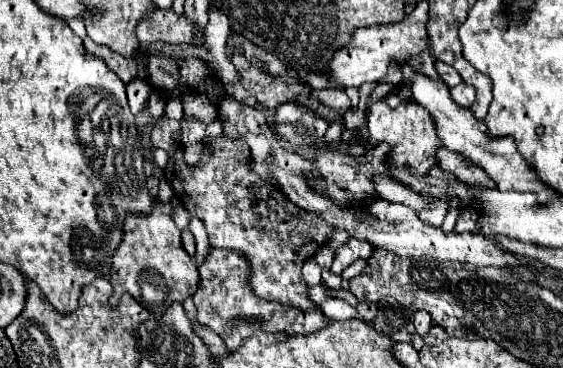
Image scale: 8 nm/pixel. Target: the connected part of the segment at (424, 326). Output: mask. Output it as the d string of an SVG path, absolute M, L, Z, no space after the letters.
M418 310L418 312L414 312L414 326L416 326L416 334L424 336L424 334L432 328L430 314L428 314L426 310Z

